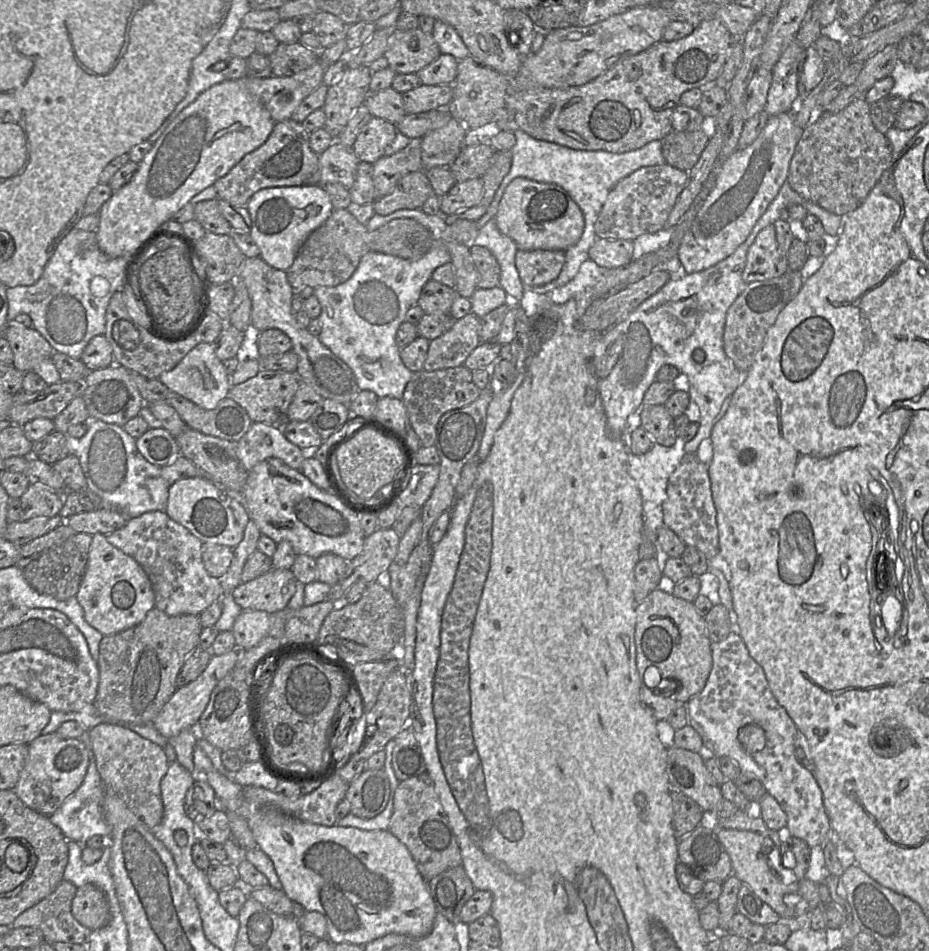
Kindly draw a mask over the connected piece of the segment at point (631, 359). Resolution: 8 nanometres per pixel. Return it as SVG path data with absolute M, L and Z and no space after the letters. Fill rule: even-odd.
M786 181L767 210L758 219L747 239L732 255L706 270L673 277L654 295L637 306L625 320L602 335L595 346L590 365L598 379L598 389L606 415L607 427L612 437L621 439L627 437L630 425L635 421L635 415L643 406L645 392L652 383L656 382L657 372L664 365L672 365L688 377L690 400L694 401L700 410L698 431L695 437L684 445L685 453L696 455L699 444L710 437L712 428L723 415L731 395L743 383L747 375L747 372L737 369L726 356L723 333L729 307L747 286L742 278L742 273L748 250L761 230L781 219L782 209L787 209L791 205L803 206L803 201L804 199ZM695 350L704 352L703 362L696 362L693 359Z

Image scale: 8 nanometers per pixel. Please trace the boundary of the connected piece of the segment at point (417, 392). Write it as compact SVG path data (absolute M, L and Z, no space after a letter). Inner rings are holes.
M463 365L435 371L413 372L404 389L402 402L407 410L409 424L417 434L421 447L434 446L436 425L446 412L471 404L479 397L480 392L473 382L472 371Z

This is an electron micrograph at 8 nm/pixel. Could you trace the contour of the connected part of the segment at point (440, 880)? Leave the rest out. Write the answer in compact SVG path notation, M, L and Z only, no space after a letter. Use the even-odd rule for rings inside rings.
M462 865L436 875L427 881L427 887L436 912L452 923L459 921L462 907L476 891Z

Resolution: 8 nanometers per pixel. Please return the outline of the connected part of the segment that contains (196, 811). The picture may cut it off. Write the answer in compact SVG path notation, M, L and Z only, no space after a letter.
M194 781L185 796L184 811L194 822L217 811L216 794L207 782Z

